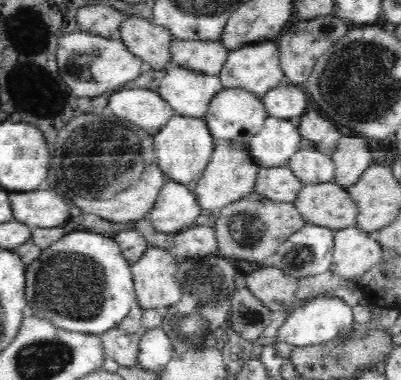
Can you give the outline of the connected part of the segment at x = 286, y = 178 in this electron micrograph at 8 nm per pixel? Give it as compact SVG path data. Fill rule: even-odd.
M288 166L260 168L258 171L254 191L274 203L293 203L305 185Z

